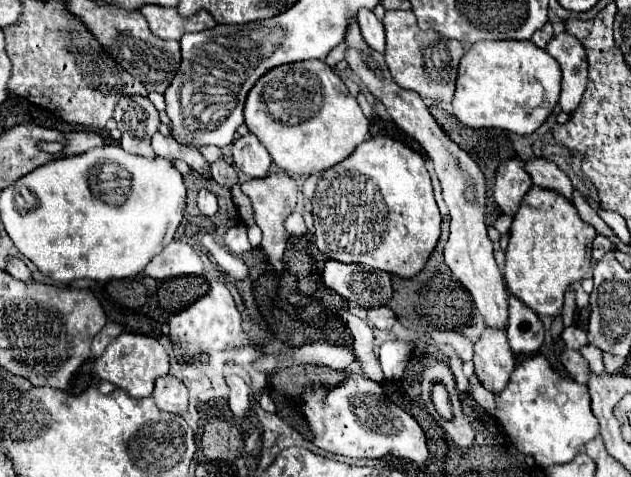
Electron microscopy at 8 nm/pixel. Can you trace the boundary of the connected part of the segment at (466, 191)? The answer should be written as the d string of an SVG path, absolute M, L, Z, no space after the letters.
M357 24L349 26L349 36L345 38L347 42L347 56L345 62L349 64L349 68L361 78L361 82L367 86L367 90L383 102L383 106L387 108L387 112L391 114L393 122L409 136L413 136L429 154L429 158L435 164L435 172L437 178L441 182L443 188L443 200L449 208L449 216L451 216L451 226L449 226L449 238L445 242L445 264L451 268L451 272L459 278L459 282L471 292L473 302L479 310L479 314L485 320L487 328L495 328L495 330L503 330L507 328L507 316L509 316L509 294L507 288L503 284L503 276L501 270L495 264L493 258L493 248L491 248L491 240L487 236L487 222L485 222L485 198L487 198L487 188L485 188L485 176L479 170L479 166L475 164L475 160L461 150L435 122L435 118L431 116L429 108L423 104L421 96L417 92L411 90L403 90L401 86L395 84L383 54L371 52L371 48L365 44Z

